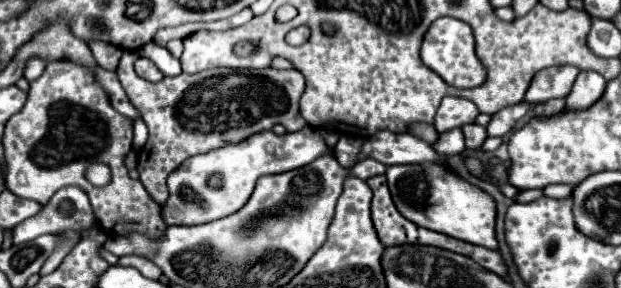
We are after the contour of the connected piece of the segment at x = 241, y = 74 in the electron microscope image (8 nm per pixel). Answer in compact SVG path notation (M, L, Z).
M124 52L116 74L128 100L140 112L150 130L150 140L138 152L136 170L140 172L140 182L146 192L158 204L168 200L168 174L174 172L186 158L218 146L240 144L254 134L272 130L276 124L282 124L286 132L296 132L306 126L306 120L298 114L298 100L304 92L304 74L296 68L214 68L198 74L182 72L174 78L148 82L134 72L134 60L136 56Z

